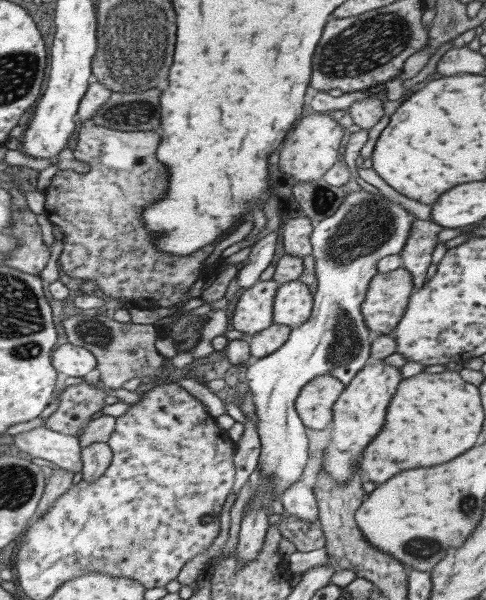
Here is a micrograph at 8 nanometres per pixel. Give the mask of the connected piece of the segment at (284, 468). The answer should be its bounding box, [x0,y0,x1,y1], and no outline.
[242,189,414,497]

